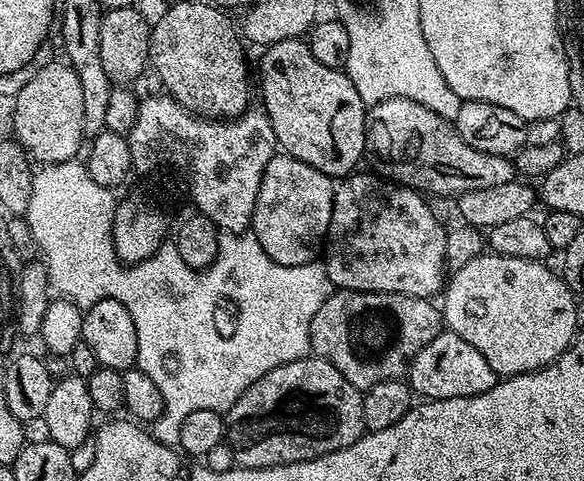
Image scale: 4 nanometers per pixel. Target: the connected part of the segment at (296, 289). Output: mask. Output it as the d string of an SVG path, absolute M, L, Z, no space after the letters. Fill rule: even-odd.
M72 160L70 162L52 162L44 165L41 172L38 171L32 180L32 196L29 198L29 206L25 215L29 228L33 232L33 236L39 245L39 252L42 261L47 268L47 280L52 291L55 290L56 295L62 296L69 302L76 304L90 304L101 300L102 298L112 298L121 304L125 304L125 308L129 308L129 316L133 316L133 324L137 324L137 352L139 353L138 365L143 368L152 368L151 366L159 366L159 374L157 373L157 381L161 388L161 396L163 397L163 415L159 417L157 423L157 437L161 444L175 448L179 445L179 437L181 436L181 424L191 412L198 409L213 409L220 412L226 412L231 409L231 405L235 403L245 392L245 388L249 388L257 380L261 380L261 376L265 376L265 372L269 372L273 368L277 368L281 364L289 364L298 358L308 357L311 350L311 337L309 336L309 324L313 324L313 316L317 316L317 308L321 308L321 304L325 304L325 300L332 294L333 287L326 269L318 261L306 262L300 266L286 266L285 264L277 264L265 252L265 248L261 248L261 244L254 236L254 233L244 232L241 234L224 233L221 238L221 256L216 258L210 269L205 271L194 270L185 264L185 260L181 260L181 256L177 252L177 248L173 244L164 244L155 254L149 256L143 262L135 265L124 265L119 259L113 262L107 262L107 250L114 250L113 236L107 238L107 222L95 222L95 198L103 198L103 191L106 186L97 184L97 180L93 180L93 176L89 176L86 165L82 161ZM228 302L231 310L235 313L235 330L239 334L271 334L271 346L155 346L155 334L215 334L219 330L219 317L223 314L223 305Z

